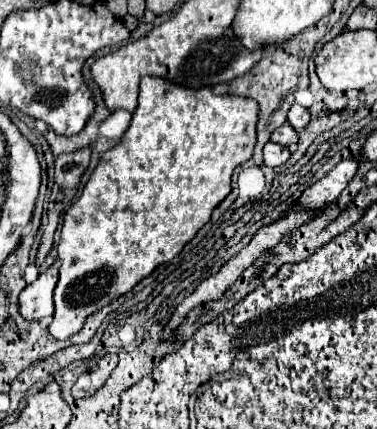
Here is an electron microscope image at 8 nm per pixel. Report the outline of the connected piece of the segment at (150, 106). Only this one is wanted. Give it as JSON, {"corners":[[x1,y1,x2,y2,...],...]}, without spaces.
{"corners":[[145,76,141,78,141,92,139,92,139,106,133,112,133,120,129,130,123,134,121,142,117,146,113,146,111,150,107,150,103,154,103,158,99,160,97,168,93,170,89,182,83,188,81,198,65,212,63,216,63,228,61,228,61,242,57,246,59,258,61,258,61,266,59,266,59,282,55,288,55,318,49,326,49,332,53,338,57,340,65,340,73,334,77,334,83,326,83,320,101,310,103,306,107,306,109,302,117,300,119,296,123,296,125,292,129,292,137,282,141,282,143,278,147,278,159,264,173,260,183,246,197,234,197,230,201,230,209,218,211,212,215,210,215,206,231,192,231,174,233,170,243,164,245,160,249,160,253,156,253,146,257,142,257,120,259,120,259,102,253,98,241,98,241,96,233,96,233,94,215,94,213,88,185,88,179,84,173,84,161,76]]}

